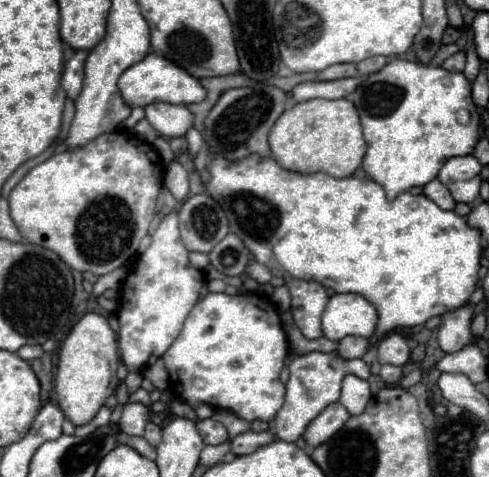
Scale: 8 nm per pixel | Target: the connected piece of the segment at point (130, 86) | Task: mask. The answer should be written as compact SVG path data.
M149 53L143 61L129 67L119 79L119 89L129 107L137 107L137 105L145 107L147 103L155 103L155 101L191 105L191 103L201 103L207 95L207 91L199 83L199 79L195 79L193 75L183 71L183 67L171 63L169 59L165 59L157 53Z

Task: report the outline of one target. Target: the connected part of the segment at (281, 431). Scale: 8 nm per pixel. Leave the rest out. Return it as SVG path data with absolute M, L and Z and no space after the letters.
M317 351L317 353L307 353L307 355L295 357L289 365L285 403L275 417L273 431L275 431L277 439L297 441L303 435L307 423L311 423L311 419L315 419L315 415L319 415L319 411L323 411L323 407L339 401L341 383L347 375L357 375L359 379L369 379L369 365L363 359L351 359L351 361L343 359L335 351L331 353Z

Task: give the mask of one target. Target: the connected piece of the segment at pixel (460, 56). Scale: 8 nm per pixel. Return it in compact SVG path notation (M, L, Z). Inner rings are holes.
M463 51L455 53L455 55L449 57L447 61L443 61L441 67L447 69L447 71L463 71L463 69L465 69L465 53L463 53Z

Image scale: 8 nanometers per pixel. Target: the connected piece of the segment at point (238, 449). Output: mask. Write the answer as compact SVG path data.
M247 431L247 433L237 435L237 437L231 441L231 451L233 451L235 455L247 455L247 453L255 451L255 449L261 447L261 445L271 443L273 439L275 439L275 437L273 437L269 431L263 431L263 433Z

